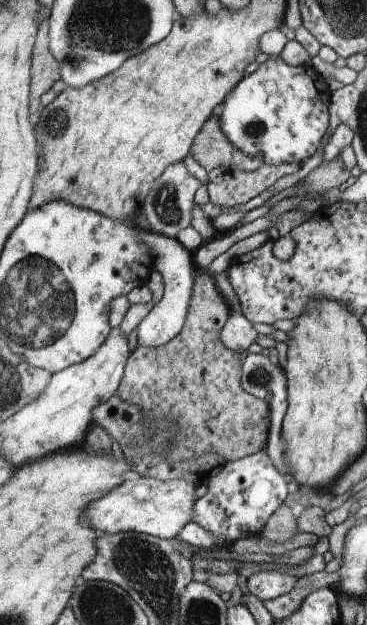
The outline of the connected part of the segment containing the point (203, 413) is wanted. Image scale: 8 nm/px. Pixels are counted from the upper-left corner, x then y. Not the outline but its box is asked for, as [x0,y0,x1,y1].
[119,269,269,467]

